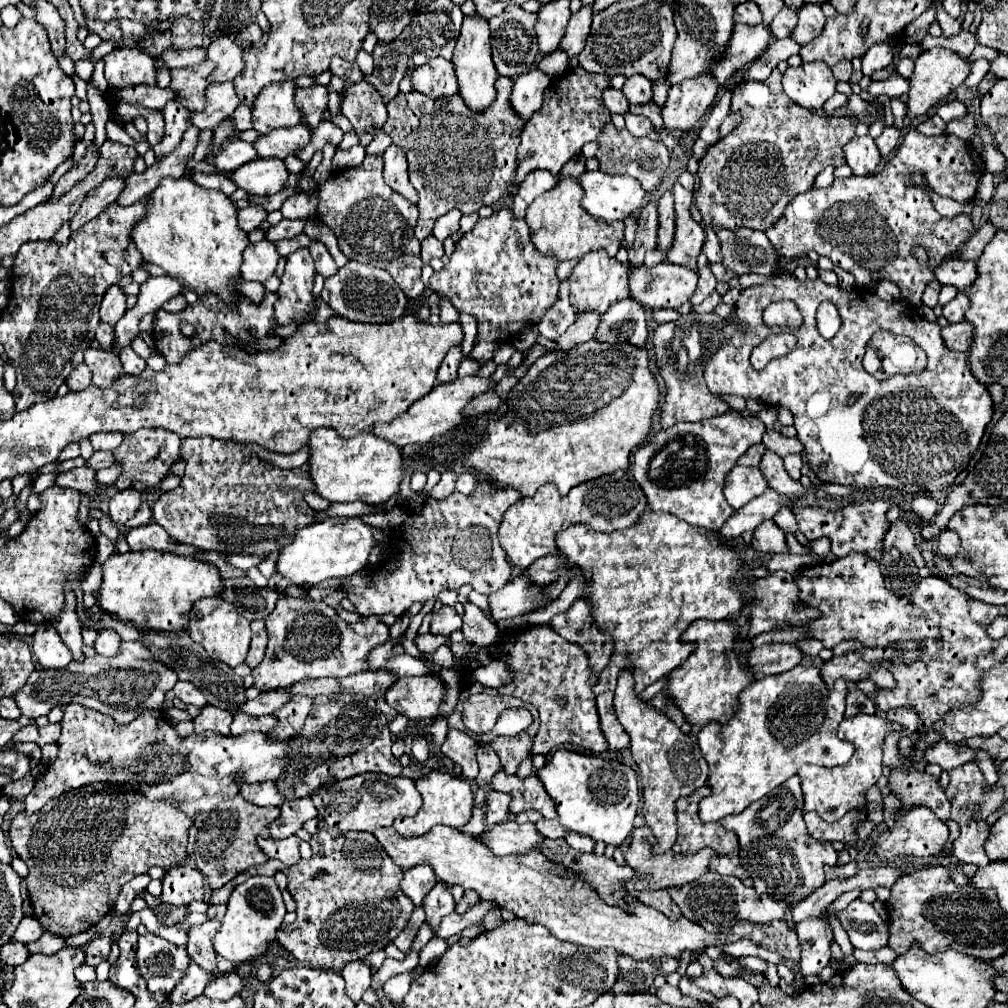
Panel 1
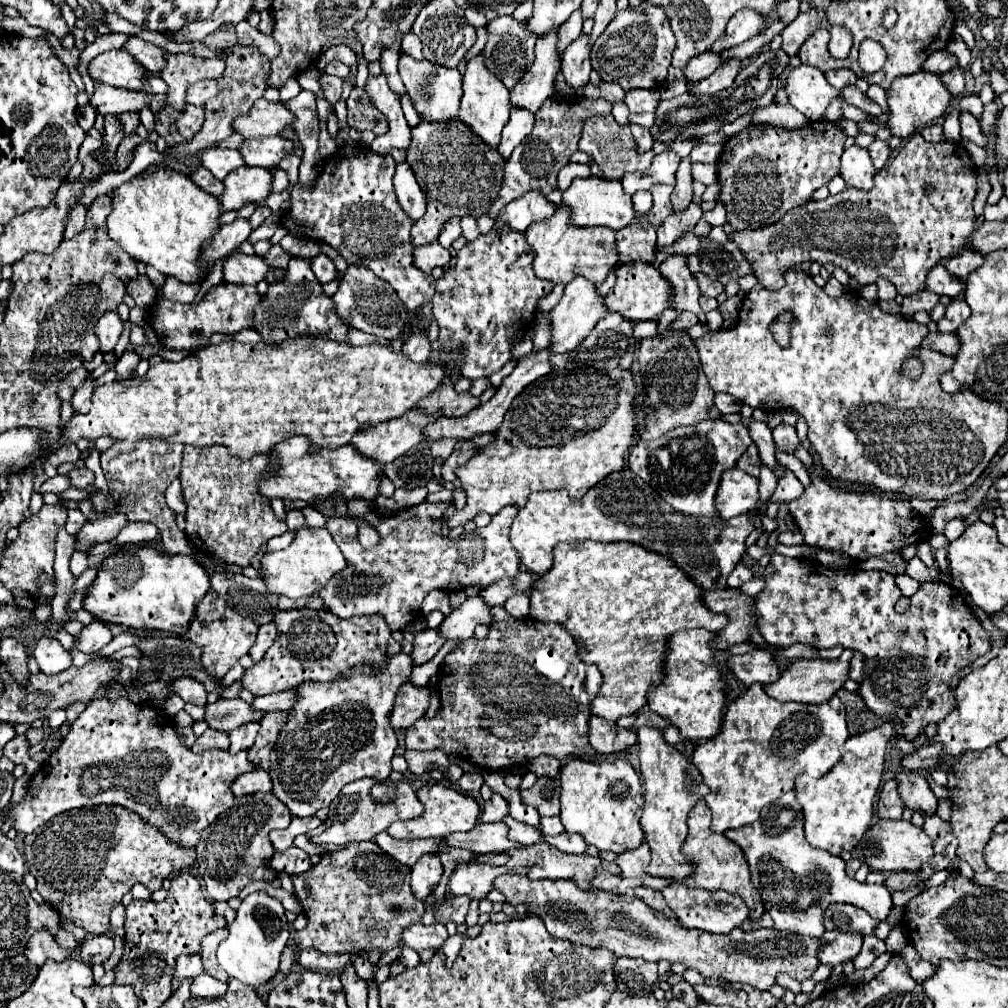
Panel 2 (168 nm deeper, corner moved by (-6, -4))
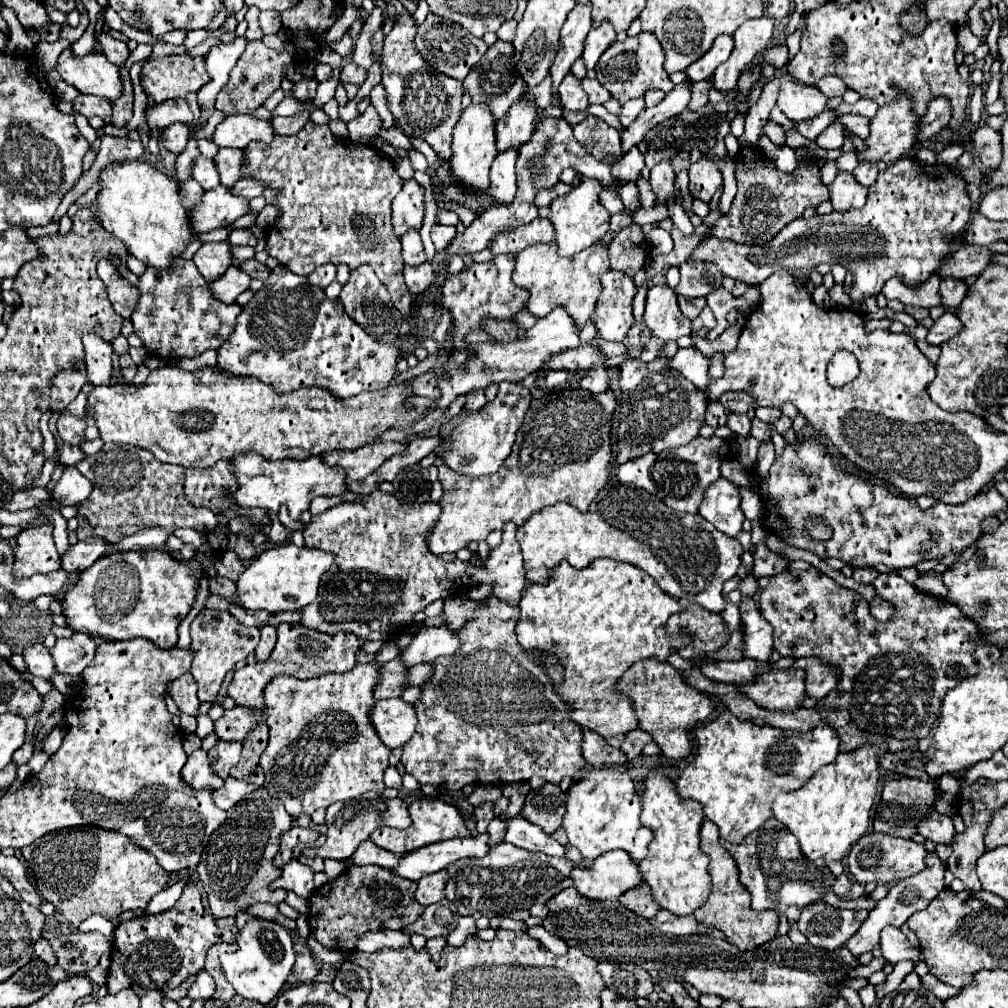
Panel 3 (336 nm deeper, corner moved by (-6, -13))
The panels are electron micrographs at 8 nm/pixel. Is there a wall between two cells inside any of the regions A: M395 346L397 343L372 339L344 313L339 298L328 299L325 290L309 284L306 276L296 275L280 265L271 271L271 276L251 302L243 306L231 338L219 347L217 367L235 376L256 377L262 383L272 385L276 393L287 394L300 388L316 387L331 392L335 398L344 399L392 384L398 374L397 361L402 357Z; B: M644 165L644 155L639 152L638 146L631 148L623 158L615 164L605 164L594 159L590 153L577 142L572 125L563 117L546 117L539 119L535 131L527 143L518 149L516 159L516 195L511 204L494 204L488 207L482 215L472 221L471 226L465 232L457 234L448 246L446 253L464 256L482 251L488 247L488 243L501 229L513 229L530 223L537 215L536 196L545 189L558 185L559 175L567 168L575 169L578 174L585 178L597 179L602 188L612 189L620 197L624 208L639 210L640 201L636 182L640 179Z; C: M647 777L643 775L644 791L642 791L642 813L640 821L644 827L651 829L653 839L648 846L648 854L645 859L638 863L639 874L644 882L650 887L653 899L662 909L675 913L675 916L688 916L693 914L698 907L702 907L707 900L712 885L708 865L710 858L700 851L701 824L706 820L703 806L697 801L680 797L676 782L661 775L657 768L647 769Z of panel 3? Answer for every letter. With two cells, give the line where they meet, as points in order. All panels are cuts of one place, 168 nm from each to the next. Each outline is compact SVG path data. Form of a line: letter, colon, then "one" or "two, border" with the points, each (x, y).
A: one
B: two, border (611, 164), (610, 173), (617, 181), (635, 182)
C: one

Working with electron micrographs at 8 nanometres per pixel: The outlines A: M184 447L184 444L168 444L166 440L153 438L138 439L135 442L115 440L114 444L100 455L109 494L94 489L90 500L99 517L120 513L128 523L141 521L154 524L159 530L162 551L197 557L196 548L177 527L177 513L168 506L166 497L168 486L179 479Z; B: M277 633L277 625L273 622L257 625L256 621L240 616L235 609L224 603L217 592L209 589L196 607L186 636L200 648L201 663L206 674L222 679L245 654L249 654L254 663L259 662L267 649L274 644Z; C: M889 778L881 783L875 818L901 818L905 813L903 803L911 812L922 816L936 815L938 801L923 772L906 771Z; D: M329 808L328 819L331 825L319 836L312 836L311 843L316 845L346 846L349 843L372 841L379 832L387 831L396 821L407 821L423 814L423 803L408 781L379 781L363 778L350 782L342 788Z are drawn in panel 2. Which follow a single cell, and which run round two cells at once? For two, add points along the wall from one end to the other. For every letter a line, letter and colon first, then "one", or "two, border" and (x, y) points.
A: one
B: two, border (259, 625), (254, 642), (248, 651), (249, 653)
C: two, border (891, 777), (897, 780), (897, 792), (904, 802)
D: one

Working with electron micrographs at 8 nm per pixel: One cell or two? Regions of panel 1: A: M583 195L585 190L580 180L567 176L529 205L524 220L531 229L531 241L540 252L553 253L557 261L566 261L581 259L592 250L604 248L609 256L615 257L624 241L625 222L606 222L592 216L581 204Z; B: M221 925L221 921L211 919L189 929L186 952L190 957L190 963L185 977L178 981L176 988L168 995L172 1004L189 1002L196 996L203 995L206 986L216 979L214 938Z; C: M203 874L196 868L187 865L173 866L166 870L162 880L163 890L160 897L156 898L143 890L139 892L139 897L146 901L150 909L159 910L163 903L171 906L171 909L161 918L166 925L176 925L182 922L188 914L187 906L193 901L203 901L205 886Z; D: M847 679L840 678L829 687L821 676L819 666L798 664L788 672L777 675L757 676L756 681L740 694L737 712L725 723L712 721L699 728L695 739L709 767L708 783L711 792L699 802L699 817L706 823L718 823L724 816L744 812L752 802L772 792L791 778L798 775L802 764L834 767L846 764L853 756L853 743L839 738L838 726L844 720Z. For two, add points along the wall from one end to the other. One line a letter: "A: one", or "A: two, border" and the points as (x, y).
A: one
B: two, border (190, 961), (195, 961), (204, 969), (215, 971)
C: one
D: one

